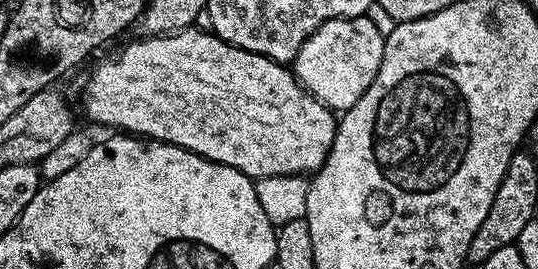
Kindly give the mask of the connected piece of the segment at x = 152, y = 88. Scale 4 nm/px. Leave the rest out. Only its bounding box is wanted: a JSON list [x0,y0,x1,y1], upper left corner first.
[83,28,337,180]

